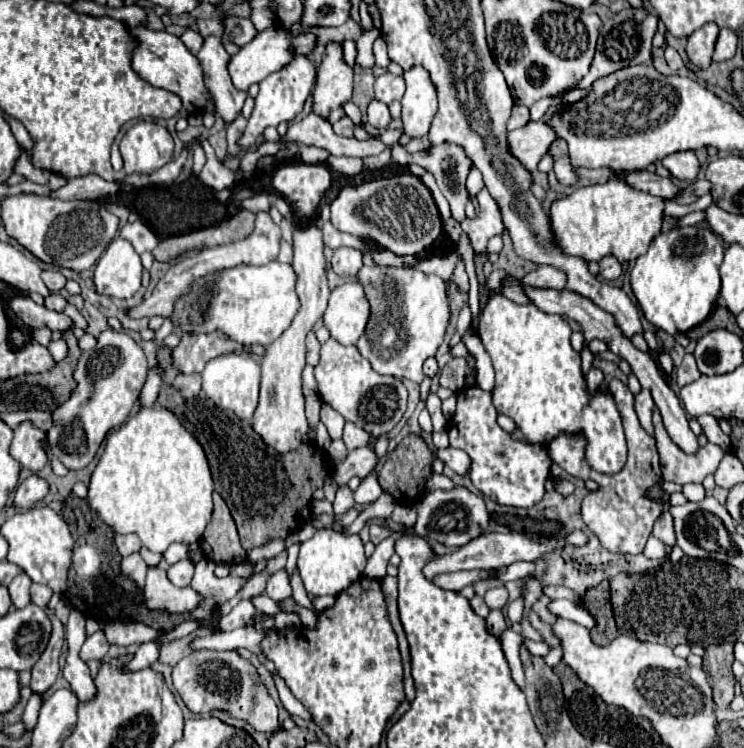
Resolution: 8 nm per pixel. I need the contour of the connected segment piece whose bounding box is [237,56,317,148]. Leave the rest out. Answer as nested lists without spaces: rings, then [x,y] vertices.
[[[297,56],[293,58],[291,64],[287,64],[283,70],[267,76],[261,84],[259,84],[259,94],[255,98],[255,108],[251,112],[251,118],[247,122],[247,128],[243,132],[243,136],[239,138],[239,146],[241,148],[251,148],[255,144],[255,140],[259,138],[259,134],[267,128],[267,126],[277,126],[279,122],[289,122],[293,120],[297,114],[301,114],[305,100],[311,94],[311,88],[315,84],[315,64],[305,58],[305,56]]]

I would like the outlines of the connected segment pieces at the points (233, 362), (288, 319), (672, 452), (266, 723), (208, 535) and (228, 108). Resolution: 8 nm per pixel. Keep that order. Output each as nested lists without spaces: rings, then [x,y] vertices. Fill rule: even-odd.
[[[241,354],[217,356],[207,362],[201,376],[203,376],[203,392],[207,394],[209,400],[215,402],[215,406],[231,410],[243,420],[253,418],[257,398],[259,398],[259,376],[261,376],[261,368],[253,358]]]
[[[273,260],[265,266],[245,266],[243,264],[243,266],[229,268],[229,270],[213,272],[213,274],[207,274],[207,278],[197,280],[191,288],[191,294],[185,294],[183,298],[179,298],[171,318],[179,332],[183,332],[183,330],[203,330],[203,332],[221,330],[223,334],[237,340],[239,344],[267,346],[275,338],[279,338],[279,334],[283,334],[283,330],[293,322],[293,316],[299,312],[301,302],[295,292],[295,284],[297,284],[297,274],[293,272],[293,266],[281,264],[277,260]]]
[[[657,408],[653,410],[653,428],[655,428],[657,452],[661,458],[663,478],[667,482],[677,482],[677,484],[703,482],[705,476],[709,476],[717,470],[721,458],[725,456],[725,450],[711,442],[705,444],[697,454],[685,454],[667,436],[663,422],[661,422],[661,414]]]
[[[195,650],[181,658],[173,668],[173,686],[181,700],[193,714],[209,714],[213,710],[229,712],[233,718],[241,718],[251,724],[257,732],[279,732],[283,730],[277,720],[277,704],[273,702],[267,686],[259,678],[255,666],[235,650]]]
[[[217,492],[213,494],[213,502],[215,502],[215,508],[213,508],[211,522],[207,524],[205,534],[201,538],[203,554],[213,562],[221,560],[231,566],[245,562],[247,556],[245,556],[243,546],[239,544],[235,522],[231,518],[227,504],[223,502],[223,498]]]
[[[207,36],[203,40],[203,46],[201,46],[197,58],[203,66],[207,88],[211,90],[211,96],[215,98],[217,116],[223,118],[223,122],[233,122],[237,118],[237,114],[241,112],[247,94],[237,90],[231,82],[231,76],[227,72],[227,64],[229,64],[231,56],[227,54],[221,38]]]

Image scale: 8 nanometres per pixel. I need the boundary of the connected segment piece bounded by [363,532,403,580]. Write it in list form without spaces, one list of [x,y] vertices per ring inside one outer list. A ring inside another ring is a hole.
[[[393,532],[387,540],[383,540],[383,542],[375,548],[373,556],[369,558],[369,562],[367,562],[365,570],[363,570],[363,574],[365,574],[367,578],[375,578],[375,580],[379,580],[379,578],[385,576],[385,568],[387,568],[387,564],[389,564],[389,558],[395,554],[395,550],[393,550],[395,538],[399,538],[399,536],[403,536],[403,534]]]

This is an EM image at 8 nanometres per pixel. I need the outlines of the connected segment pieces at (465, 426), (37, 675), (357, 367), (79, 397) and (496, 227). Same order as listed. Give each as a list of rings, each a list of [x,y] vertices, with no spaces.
[[[477,384],[465,386],[463,390],[457,392],[457,410],[449,420],[449,442],[453,448],[459,448],[469,454],[471,458],[469,478],[473,486],[481,490],[485,496],[489,496],[491,500],[495,500],[497,504],[531,508],[543,498],[545,482],[549,478],[549,468],[551,468],[551,458],[547,454],[547,448],[543,448],[541,444],[523,444],[521,441],[513,440],[511,434],[505,430],[501,430],[501,426],[497,424],[497,410],[491,402],[491,392],[481,390]]]
[[[45,606],[45,612],[51,618],[53,632],[51,632],[51,638],[49,638],[49,644],[47,644],[45,652],[41,654],[39,662],[33,666],[33,678],[31,678],[31,690],[41,692],[41,694],[47,692],[53,686],[53,682],[59,674],[57,660],[59,660],[61,646],[65,642],[65,630],[63,630],[63,624],[59,622],[59,618],[55,616],[55,612],[49,606]]]
[[[333,338],[321,346],[321,360],[315,368],[315,378],[321,400],[337,410],[345,420],[367,430],[371,436],[393,430],[407,410],[407,388],[401,380],[377,374],[355,346],[343,346]]]
[[[105,330],[97,336],[93,350],[81,352],[73,370],[75,390],[71,398],[53,412],[53,426],[49,434],[51,454],[57,456],[69,470],[85,468],[97,454],[103,438],[115,426],[121,426],[139,398],[139,390],[147,378],[147,358],[141,346],[125,332]]]
[[[485,186],[477,194],[477,202],[479,202],[479,218],[477,220],[467,218],[465,222],[461,222],[461,228],[471,238],[473,250],[475,252],[485,252],[489,238],[501,236],[505,232],[505,226],[501,222],[499,208],[497,208],[495,200],[491,198],[491,194]]]

